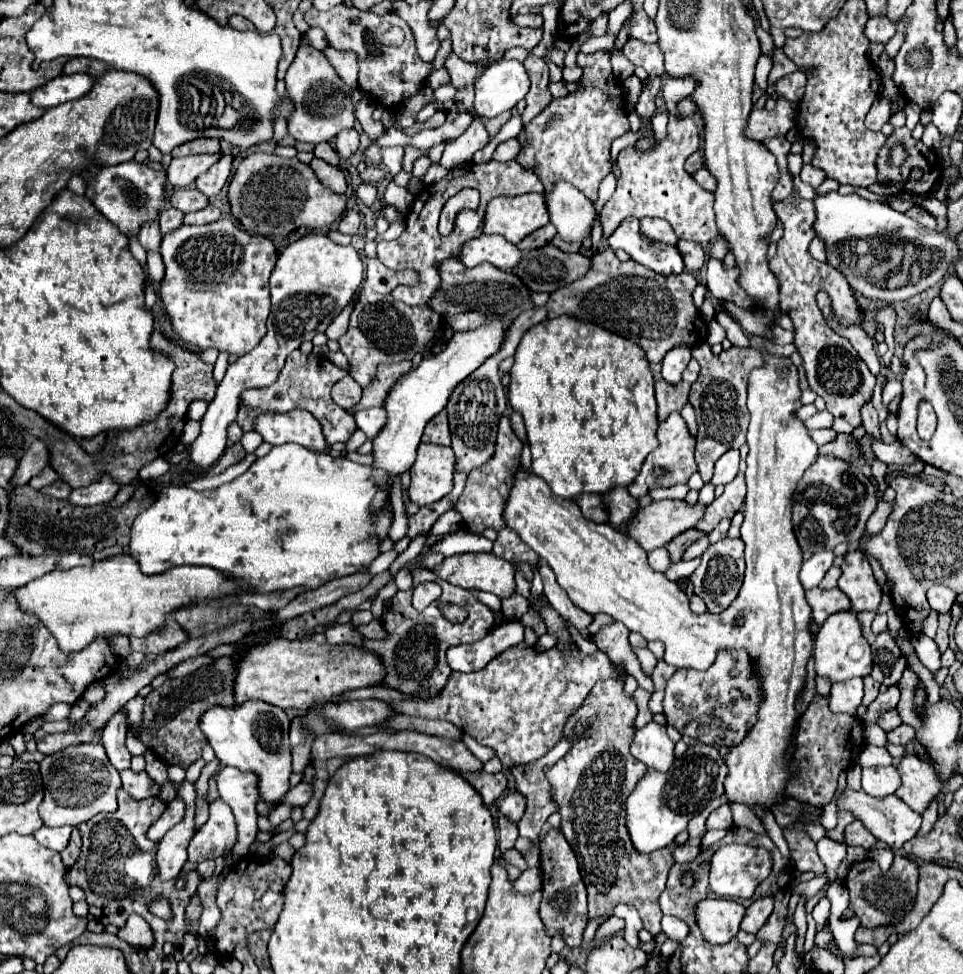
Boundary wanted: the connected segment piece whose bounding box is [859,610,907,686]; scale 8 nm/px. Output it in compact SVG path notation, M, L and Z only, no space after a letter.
M877 610L877 612L861 612L861 614L859 614L859 622L861 622L861 626L863 626L863 636L867 638L871 650L873 650L875 670L871 672L871 676L873 676L875 682L885 684L885 686L891 686L891 684L897 684L897 682L899 682L899 678L901 678L903 670L907 668L907 664L903 664L903 654L899 652L899 646L895 644L895 640L891 640L891 634L889 634L887 630L881 632L881 634L873 634L873 632L871 632L871 620L873 620L873 616L879 614L879 612L881 612L881 610Z

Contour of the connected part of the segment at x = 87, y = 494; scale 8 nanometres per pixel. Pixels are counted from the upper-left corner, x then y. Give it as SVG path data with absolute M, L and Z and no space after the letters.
M103 476L103 480L87 486L87 488L79 488L73 490L69 494L69 502L73 506L93 506L93 504L105 504L109 502L119 490L119 484L115 484L113 480L107 480L107 476Z

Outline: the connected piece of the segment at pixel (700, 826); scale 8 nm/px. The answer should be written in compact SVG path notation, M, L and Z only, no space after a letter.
M725 794L719 798L719 800L711 800L709 804L701 811L697 816L693 816L688 823L687 831L689 838L701 837L705 830L705 821L708 815L713 811L713 808L718 808L721 804L729 803L729 800L725 798Z

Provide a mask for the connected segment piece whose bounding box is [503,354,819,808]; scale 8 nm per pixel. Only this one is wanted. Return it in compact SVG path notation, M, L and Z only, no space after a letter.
M765 354L765 366L755 368L749 376L749 396L747 396L751 422L747 432L749 456L747 456L747 470L745 470L745 482L747 482L745 512L743 512L745 522L741 526L741 538L745 540L747 570L739 596L721 614L707 612L703 616L691 616L689 600L685 592L681 592L675 582L667 580L661 572L655 572L647 564L647 552L639 548L635 540L631 540L627 534L621 534L611 524L595 524L585 520L579 506L575 506L575 502L553 496L545 480L539 480L535 474L527 474L523 470L517 472L507 508L503 512L505 524L511 530L515 530L521 536L521 540L553 568L557 576L557 584L569 594L569 598L579 608L583 608L589 614L603 612L613 620L623 622L631 632L639 632L645 640L663 640L667 664L673 664L677 668L707 670L713 664L717 650L745 648L751 654L755 662L755 674L761 680L761 690L765 696L759 706L759 722L739 746L731 748L725 760L729 768L729 776L725 780L725 794L729 796L731 802L741 802L747 806L761 804L765 808L771 808L775 802L783 800L785 782L791 778L789 764L791 764L793 746L789 742L793 738L795 724L799 720L799 714L795 712L795 700L803 688L805 664L813 652L813 636L807 628L811 620L811 608L805 600L805 592L799 582L799 570L803 562L801 548L791 532L791 492L795 492L795 484L801 480L803 472L811 466L811 462L817 460L819 446L809 438L807 428L795 416L795 410L801 408L799 396L801 396L799 376L791 360Z

